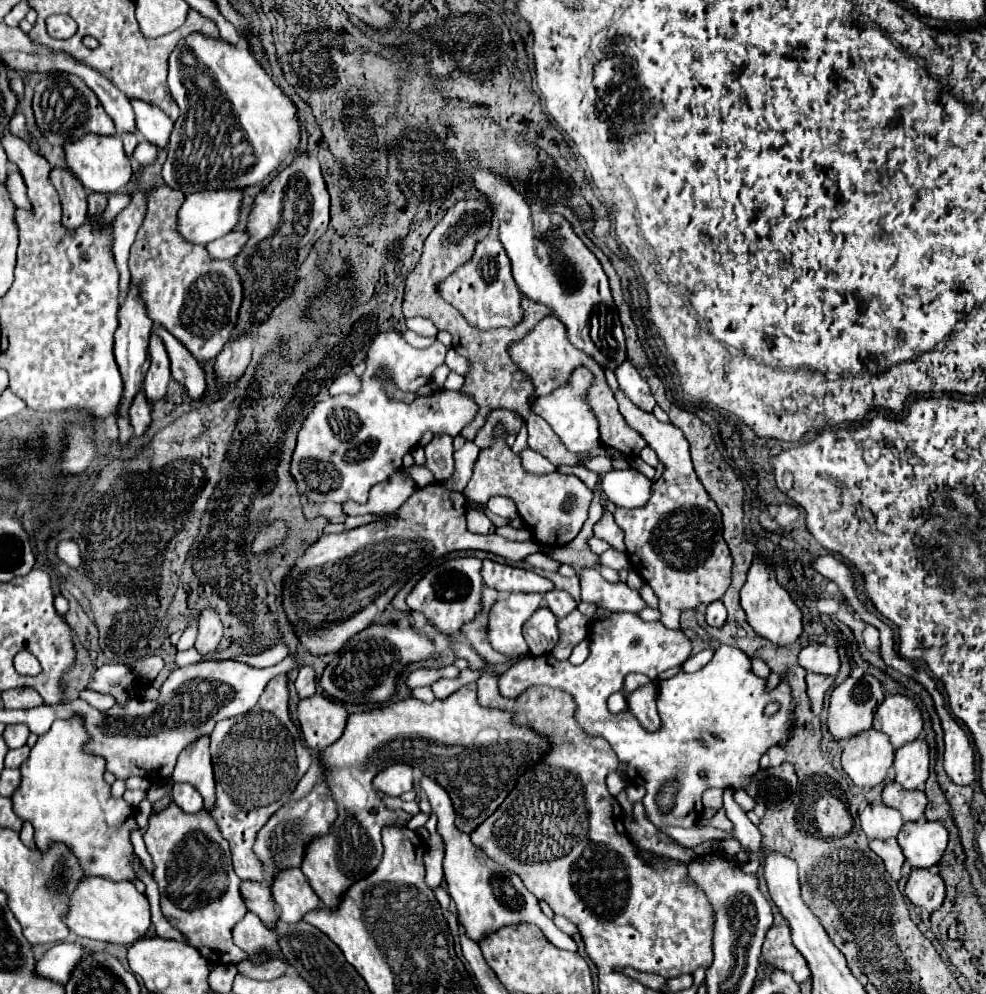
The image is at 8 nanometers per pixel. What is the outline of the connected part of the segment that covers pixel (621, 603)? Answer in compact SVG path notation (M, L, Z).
M597 570L581 572L581 600L595 602L599 608L613 612L639 612L647 604L639 596L639 592L631 590L623 582L607 582L601 578Z

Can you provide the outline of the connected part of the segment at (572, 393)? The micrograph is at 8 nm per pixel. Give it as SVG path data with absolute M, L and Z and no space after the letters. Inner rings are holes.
M575 368L569 380L549 396L541 396L534 402L535 412L549 423L555 434L571 452L587 452L601 444L599 420L587 402L589 388L593 386L593 374L589 368Z

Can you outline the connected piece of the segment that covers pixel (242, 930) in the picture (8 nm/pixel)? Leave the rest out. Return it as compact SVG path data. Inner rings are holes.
M247 912L243 920L235 924L233 942L247 954L273 952L273 956L281 956L277 948L277 936L269 928L265 928L265 924L261 924L259 916L255 916L253 912Z

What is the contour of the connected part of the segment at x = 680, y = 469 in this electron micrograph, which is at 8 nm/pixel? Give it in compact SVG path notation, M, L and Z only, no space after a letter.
M615 390L615 400L625 422L647 440L665 466L663 476L653 482L649 506L635 510L617 508L615 522L625 532L627 558L633 570L639 572L659 596L661 624L677 630L683 610L719 600L731 584L733 558L721 534L721 512L695 476L685 434L673 424L659 422L653 412L635 406L623 390Z

